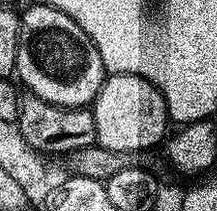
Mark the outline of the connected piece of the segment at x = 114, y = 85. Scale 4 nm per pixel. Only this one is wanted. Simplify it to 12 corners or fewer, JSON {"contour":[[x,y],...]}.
{"contour":[[104,76],[97,144],[134,155],[169,133],[158,85]]}

